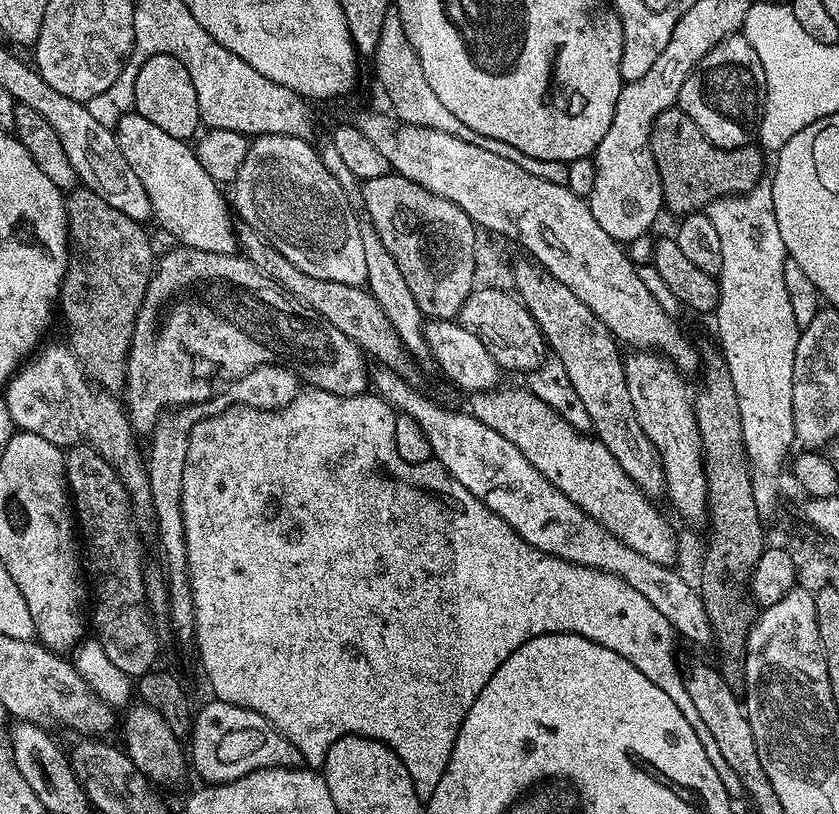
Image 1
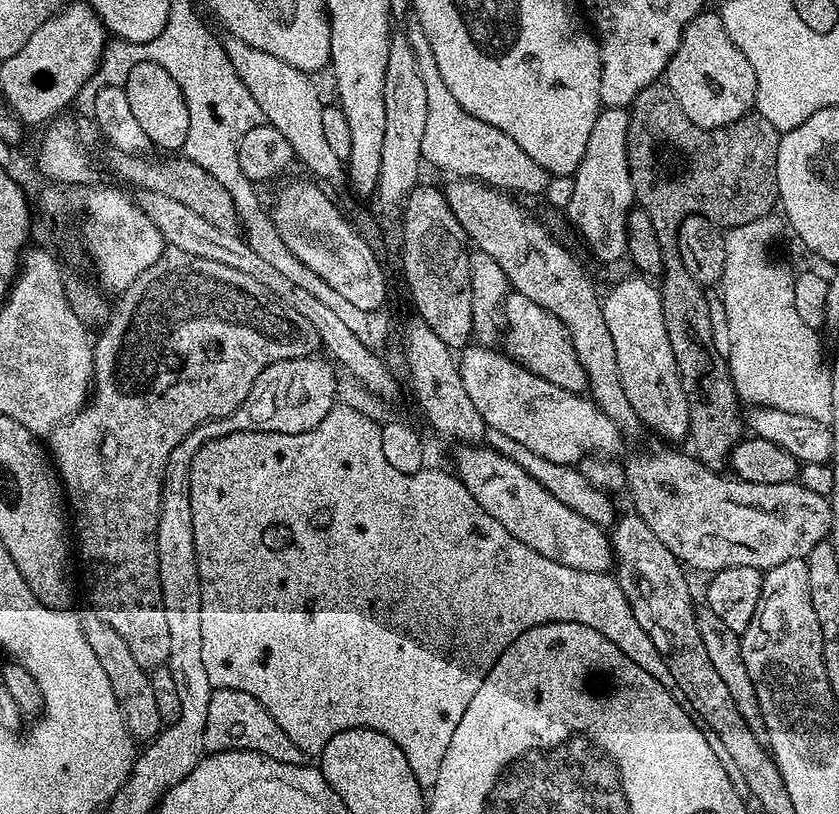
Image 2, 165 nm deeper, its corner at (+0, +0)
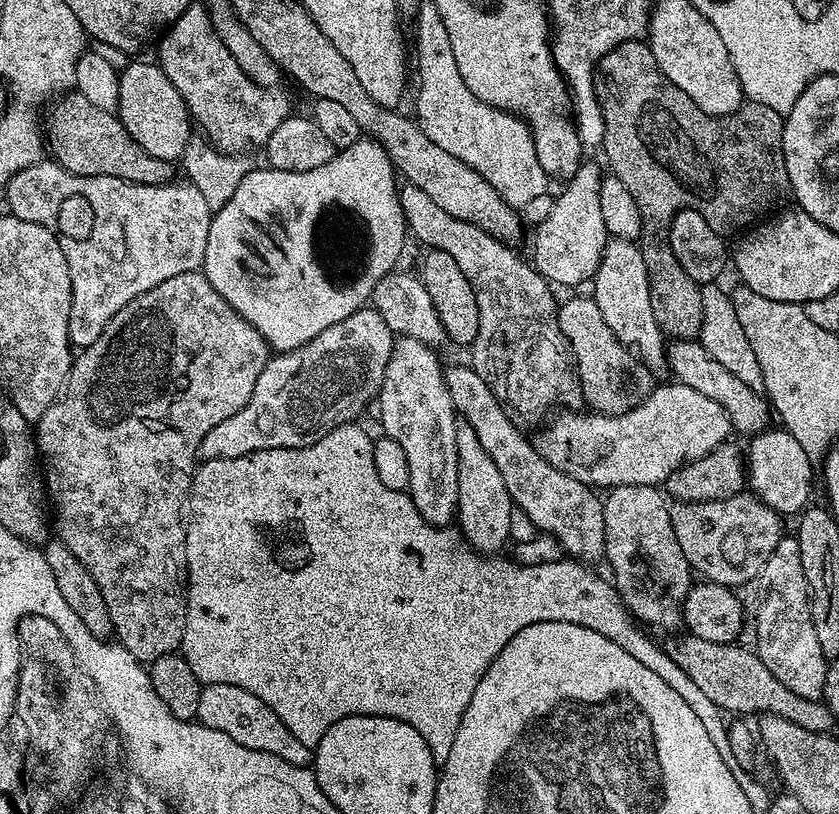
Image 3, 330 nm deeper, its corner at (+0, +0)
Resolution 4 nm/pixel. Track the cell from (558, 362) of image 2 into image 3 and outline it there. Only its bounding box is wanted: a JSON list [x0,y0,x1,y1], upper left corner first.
[558,295,653,416]

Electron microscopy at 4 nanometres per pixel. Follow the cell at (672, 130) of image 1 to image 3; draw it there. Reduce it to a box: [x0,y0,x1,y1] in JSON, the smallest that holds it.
[594,40,789,341]

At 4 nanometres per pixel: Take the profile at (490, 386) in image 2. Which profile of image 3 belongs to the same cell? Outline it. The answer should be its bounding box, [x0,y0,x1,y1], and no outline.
[534,383,732,490]

